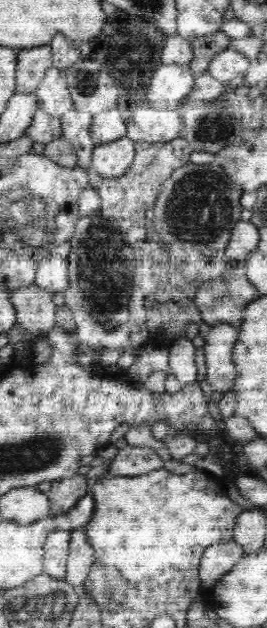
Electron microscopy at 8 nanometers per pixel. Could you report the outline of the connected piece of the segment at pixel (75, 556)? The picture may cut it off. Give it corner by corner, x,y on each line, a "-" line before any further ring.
84,527
72,529
70,535
66,575
63,581
80,589
95,563
95,551

